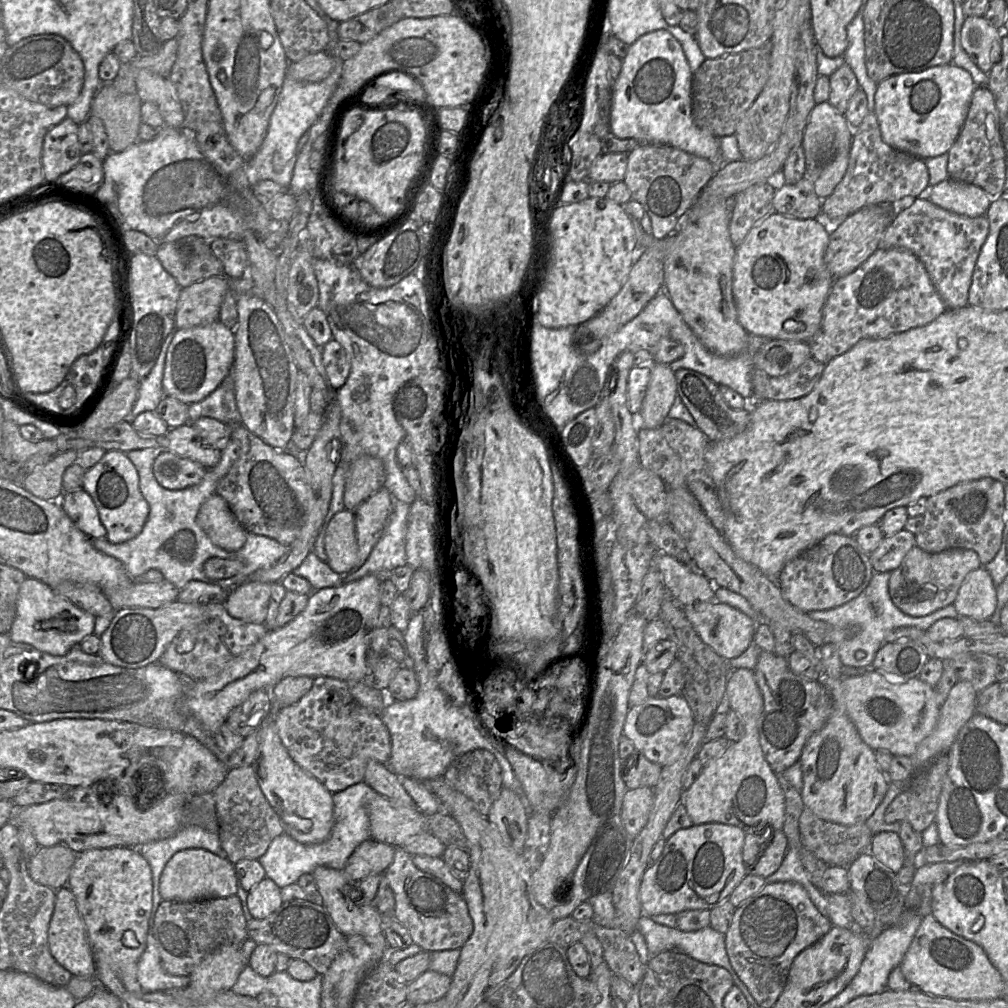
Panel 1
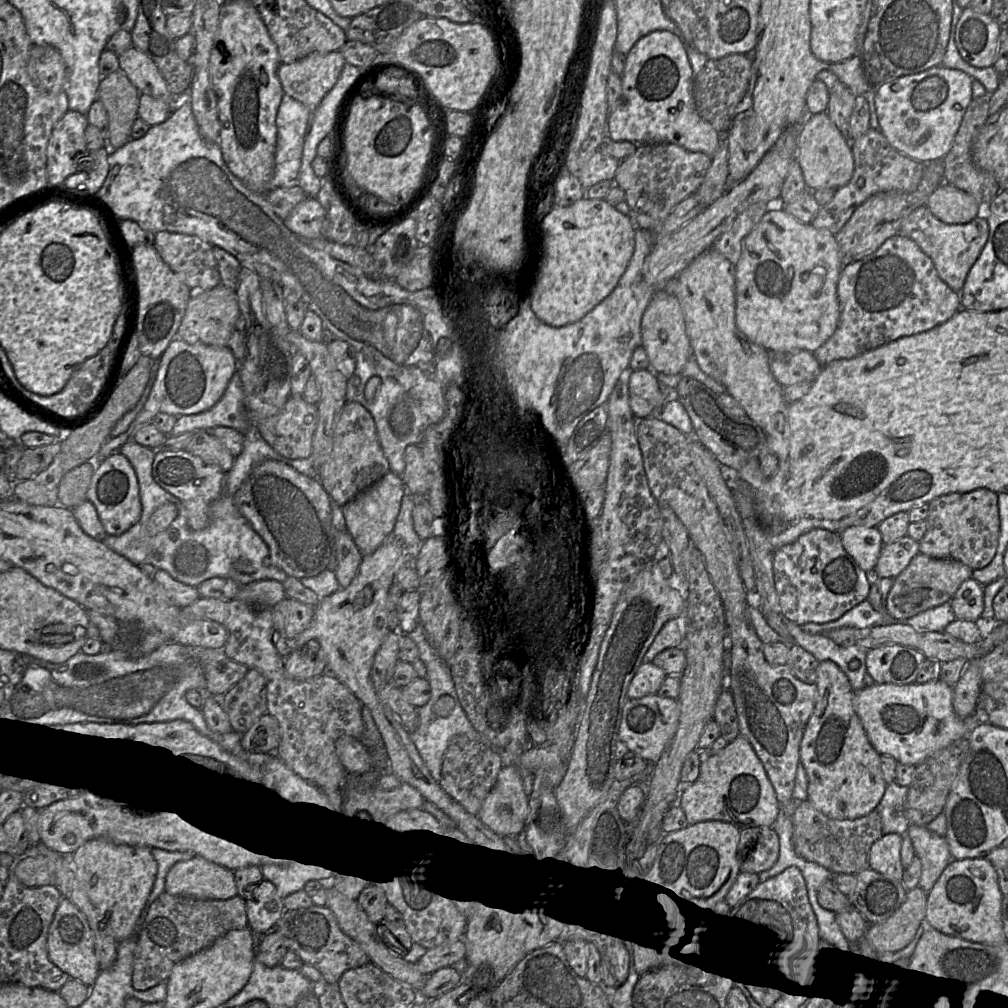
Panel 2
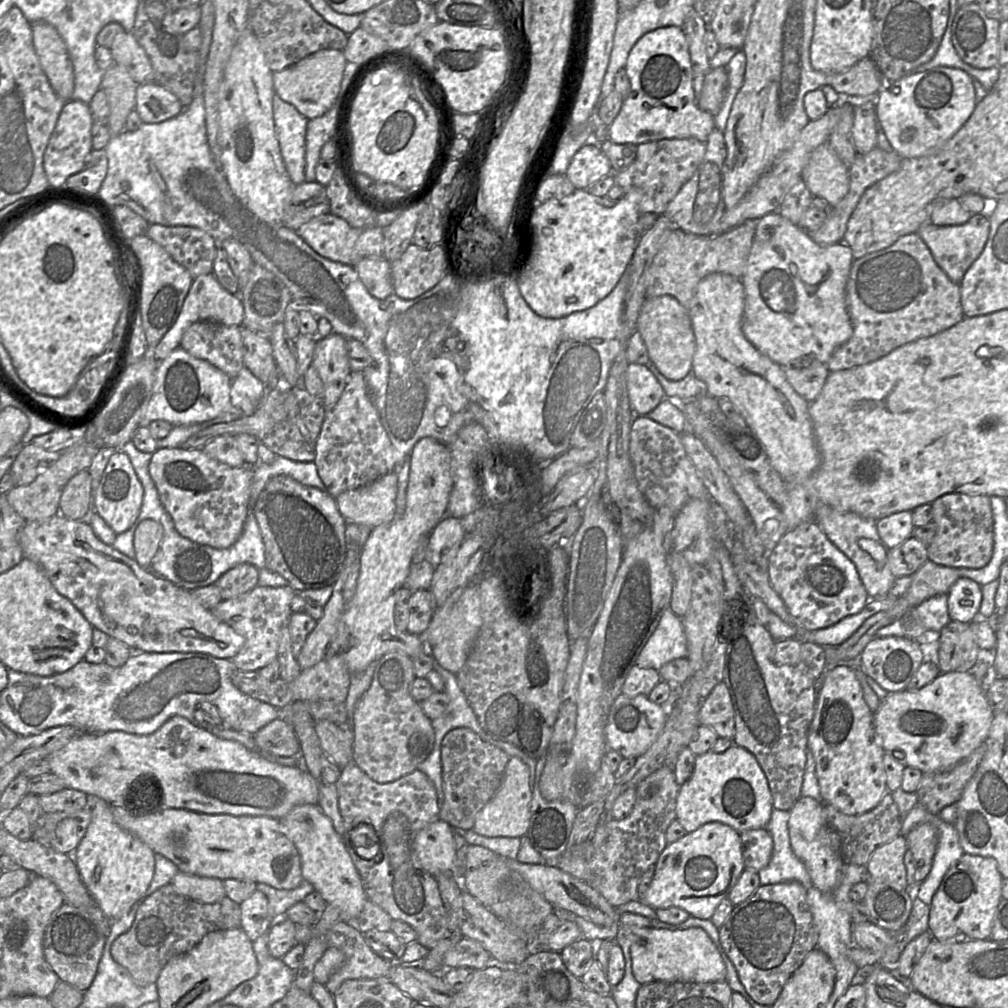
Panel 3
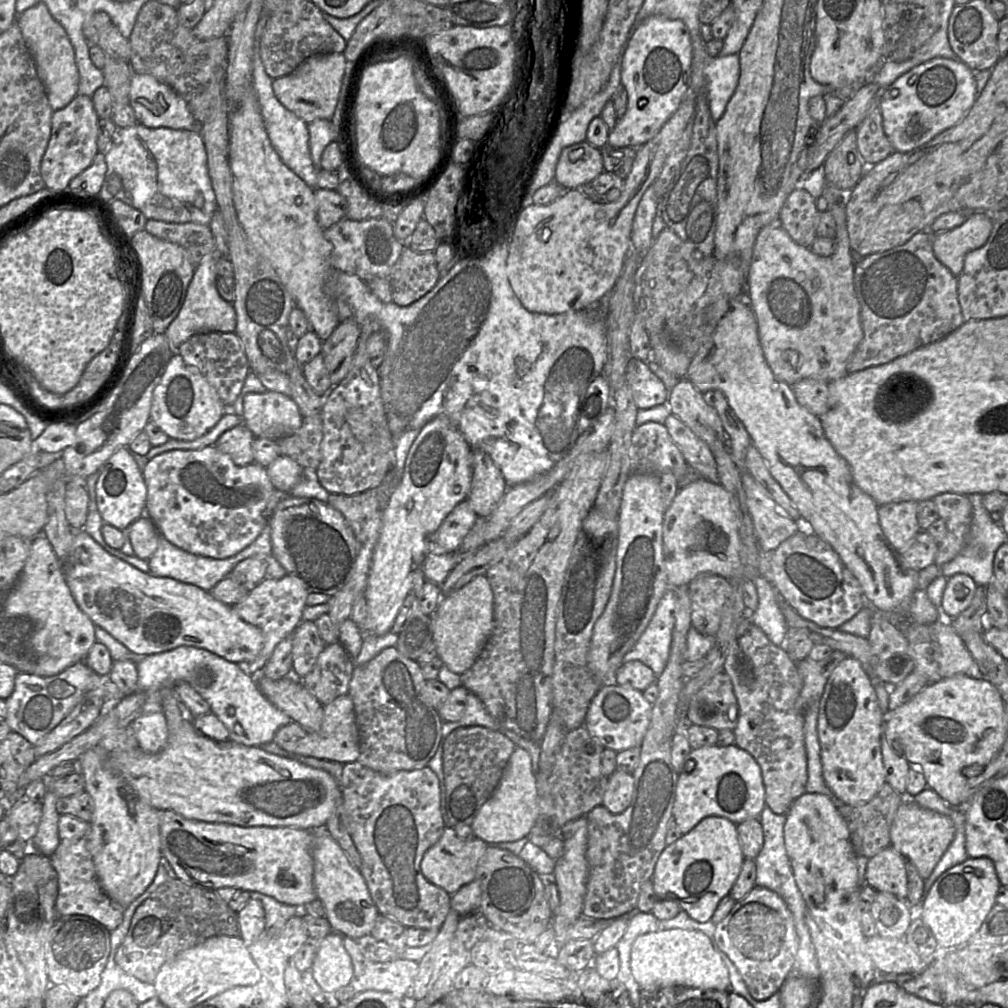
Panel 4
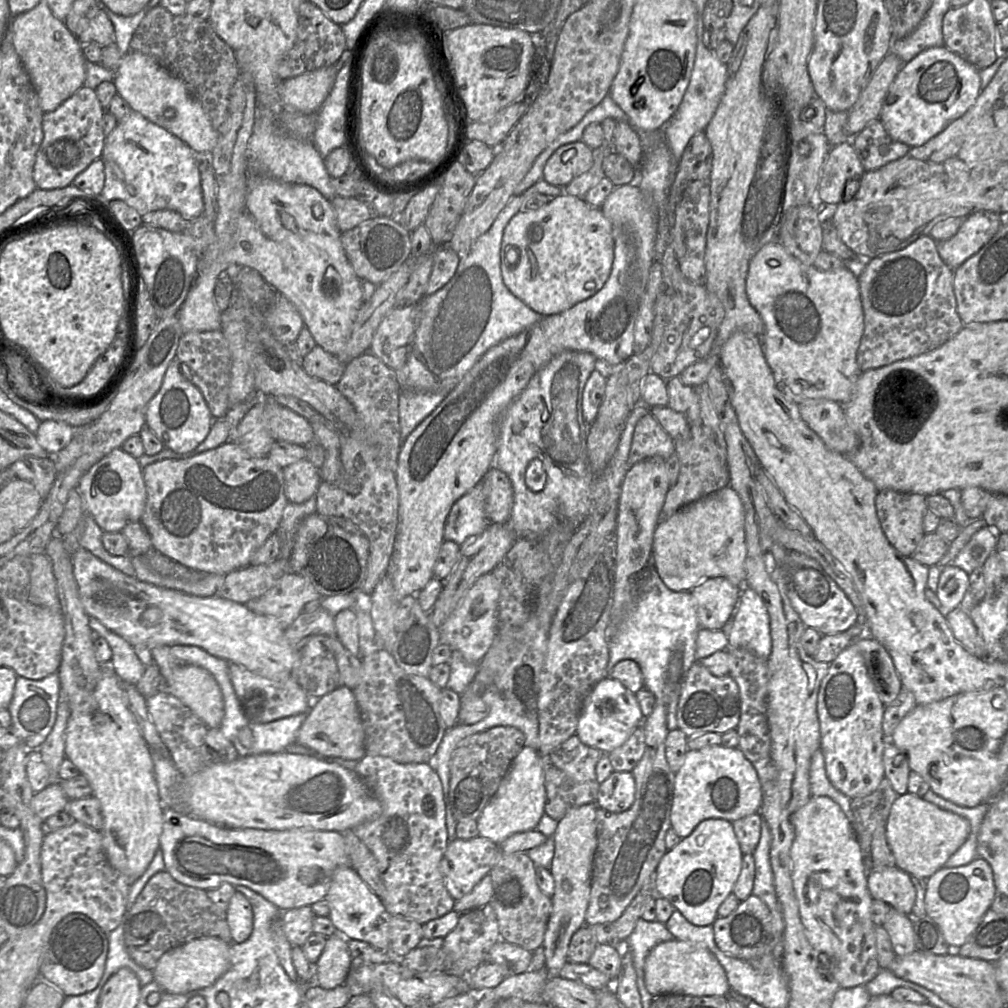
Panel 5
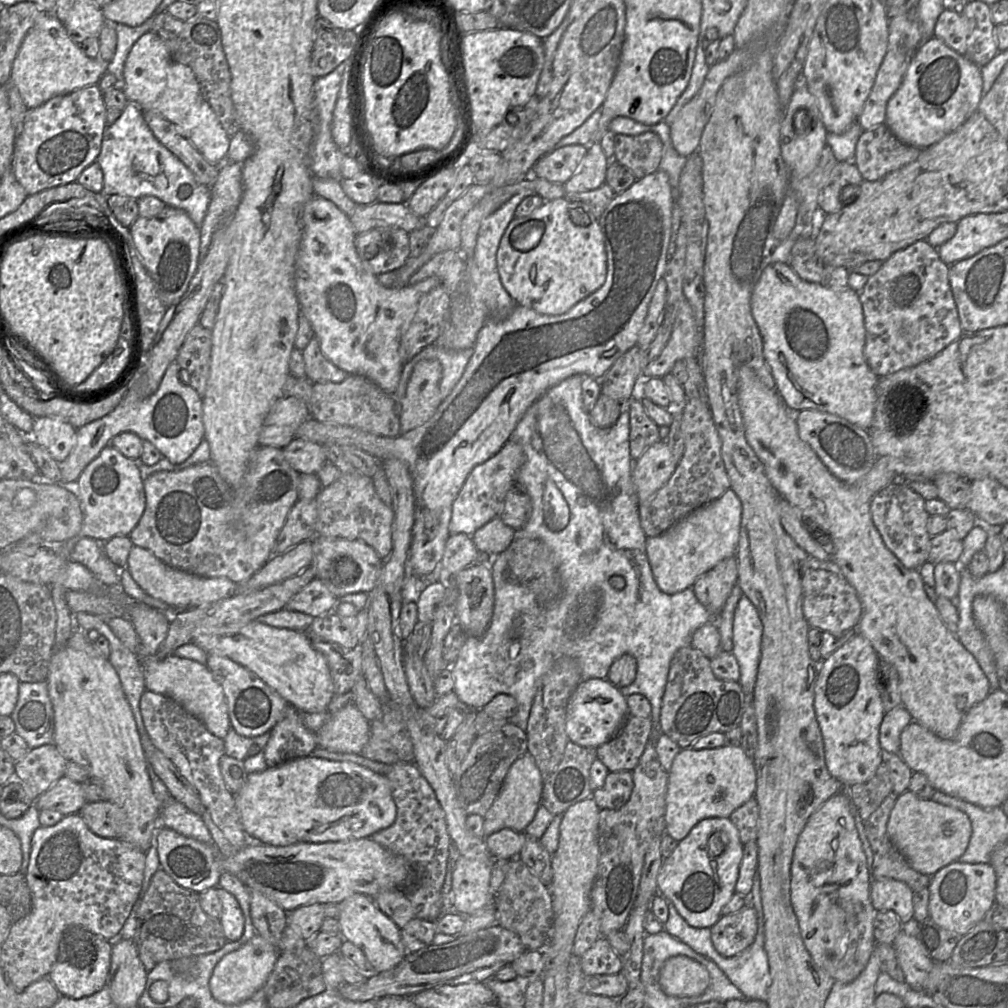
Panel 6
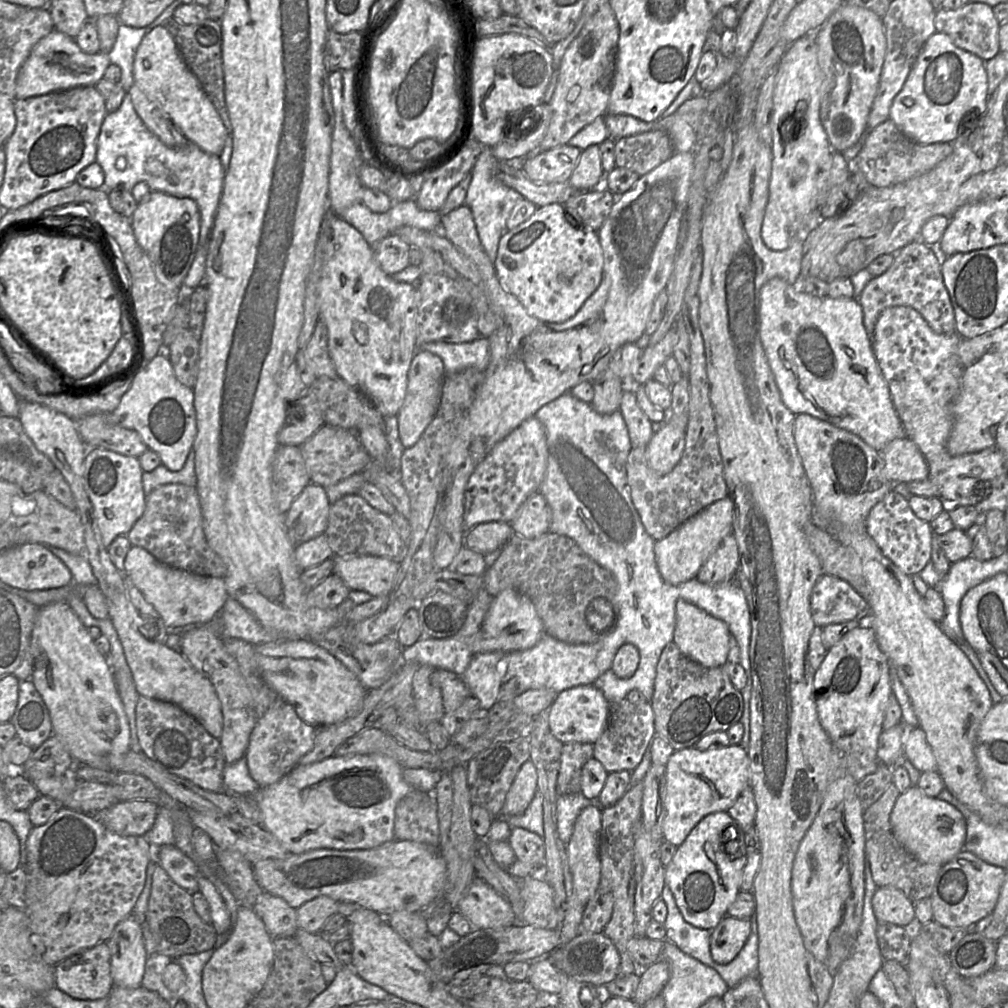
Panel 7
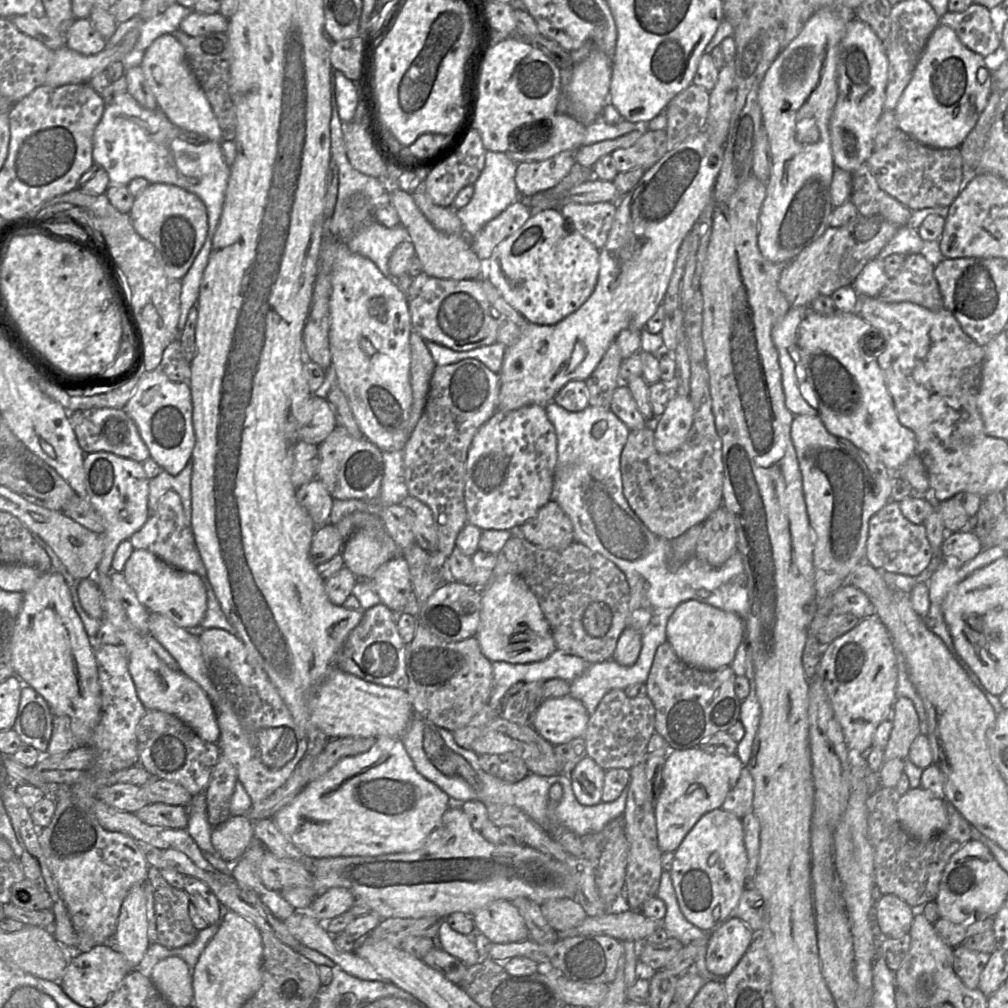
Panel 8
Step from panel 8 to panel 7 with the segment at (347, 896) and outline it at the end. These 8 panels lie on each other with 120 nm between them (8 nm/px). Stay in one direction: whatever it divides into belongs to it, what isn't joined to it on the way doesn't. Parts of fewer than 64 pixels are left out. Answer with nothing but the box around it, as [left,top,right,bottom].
[297,896,338,934]

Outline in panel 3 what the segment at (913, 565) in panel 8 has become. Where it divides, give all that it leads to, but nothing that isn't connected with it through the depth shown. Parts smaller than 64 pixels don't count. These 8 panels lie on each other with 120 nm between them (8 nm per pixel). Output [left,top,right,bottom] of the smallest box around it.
[876,511,912,549]

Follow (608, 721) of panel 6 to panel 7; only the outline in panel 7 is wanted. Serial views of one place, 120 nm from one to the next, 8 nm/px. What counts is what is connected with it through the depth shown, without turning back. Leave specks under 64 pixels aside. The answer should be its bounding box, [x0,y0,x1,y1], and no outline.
[549,684,610,744]

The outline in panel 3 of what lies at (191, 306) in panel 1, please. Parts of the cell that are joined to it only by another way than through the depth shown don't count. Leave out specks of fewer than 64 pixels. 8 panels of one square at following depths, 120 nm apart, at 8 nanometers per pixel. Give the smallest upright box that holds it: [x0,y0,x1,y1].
[180,322,244,380]

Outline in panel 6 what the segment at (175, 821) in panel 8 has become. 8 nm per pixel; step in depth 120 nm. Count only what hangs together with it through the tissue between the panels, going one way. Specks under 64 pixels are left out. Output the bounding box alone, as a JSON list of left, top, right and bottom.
[78,800,128,838]

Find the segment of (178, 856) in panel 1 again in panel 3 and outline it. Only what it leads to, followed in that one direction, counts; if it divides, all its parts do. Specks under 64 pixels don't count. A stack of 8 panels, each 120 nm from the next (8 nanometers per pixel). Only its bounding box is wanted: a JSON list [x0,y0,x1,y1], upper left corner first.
[170,871,226,903]

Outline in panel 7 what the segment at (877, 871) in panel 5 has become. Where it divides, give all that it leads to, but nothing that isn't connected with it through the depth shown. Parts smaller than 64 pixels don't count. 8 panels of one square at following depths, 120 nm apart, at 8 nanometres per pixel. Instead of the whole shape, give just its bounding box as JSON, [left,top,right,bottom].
[872,887,915,928]

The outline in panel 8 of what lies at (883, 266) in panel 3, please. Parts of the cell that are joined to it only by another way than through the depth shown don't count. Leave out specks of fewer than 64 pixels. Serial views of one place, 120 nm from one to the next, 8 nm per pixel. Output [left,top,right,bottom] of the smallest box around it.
[876,253,944,311]

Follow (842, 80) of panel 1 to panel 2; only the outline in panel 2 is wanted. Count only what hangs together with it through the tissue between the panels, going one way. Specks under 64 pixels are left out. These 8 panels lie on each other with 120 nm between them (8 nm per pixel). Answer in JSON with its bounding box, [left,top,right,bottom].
[827,82,855,138]

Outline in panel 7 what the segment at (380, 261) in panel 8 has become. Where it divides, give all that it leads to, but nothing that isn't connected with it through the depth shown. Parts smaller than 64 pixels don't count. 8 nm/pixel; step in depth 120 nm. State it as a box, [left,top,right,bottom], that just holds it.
[340,198,440,246]

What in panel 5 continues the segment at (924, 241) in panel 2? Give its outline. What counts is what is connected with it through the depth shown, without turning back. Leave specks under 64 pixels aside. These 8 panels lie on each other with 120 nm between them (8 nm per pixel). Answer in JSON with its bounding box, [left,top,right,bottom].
[937,212,1004,270]

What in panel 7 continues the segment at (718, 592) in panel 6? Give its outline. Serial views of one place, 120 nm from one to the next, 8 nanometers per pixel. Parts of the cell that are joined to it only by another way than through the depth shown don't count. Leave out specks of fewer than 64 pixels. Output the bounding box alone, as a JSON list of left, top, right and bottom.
[696,533,738,585]

